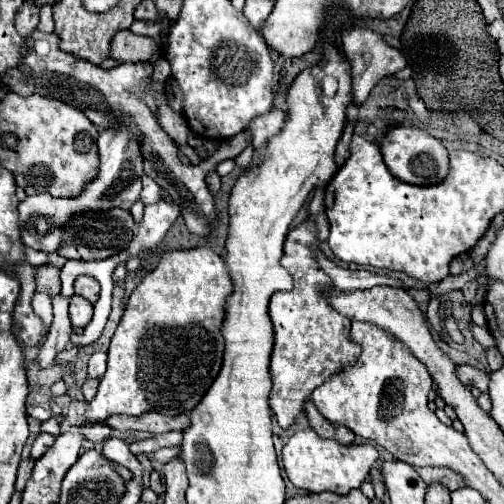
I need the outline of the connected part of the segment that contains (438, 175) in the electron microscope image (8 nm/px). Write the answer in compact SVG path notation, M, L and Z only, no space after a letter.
M398 126L398 128L390 130L380 140L380 150L382 150L382 156L384 156L388 170L404 182L418 184L418 186L430 186L430 184L442 182L448 174L448 152L446 152L446 148L440 144L440 140L436 140L434 136L430 136L422 128Z

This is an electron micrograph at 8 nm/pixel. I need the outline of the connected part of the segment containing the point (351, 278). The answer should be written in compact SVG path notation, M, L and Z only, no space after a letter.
M322 252L316 254L316 262L328 274L328 278L334 282L334 286L342 288L342 290L368 290L378 284L402 288L402 284L398 280L388 278L388 276L380 276L380 274L374 274L368 270L344 270L344 268L336 266L332 260L328 260Z

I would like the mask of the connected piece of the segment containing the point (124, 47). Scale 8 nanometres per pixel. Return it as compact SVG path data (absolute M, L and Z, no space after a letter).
M122 30L112 40L112 58L120 62L146 62L158 52L158 44L152 38L136 36L130 30Z

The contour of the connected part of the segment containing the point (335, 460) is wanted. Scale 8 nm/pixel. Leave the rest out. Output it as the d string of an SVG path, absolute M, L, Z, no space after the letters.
M312 428L296 432L282 450L282 462L288 480L310 494L318 492L334 492L348 494L354 488L360 488L362 482L368 480L368 472L372 464L378 460L378 452L372 444L350 444L342 446L336 440L320 438Z

